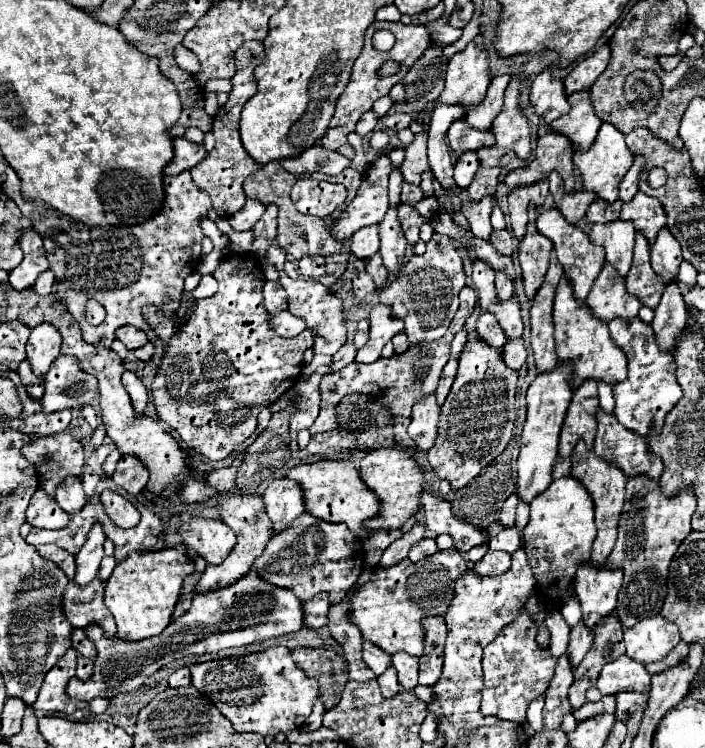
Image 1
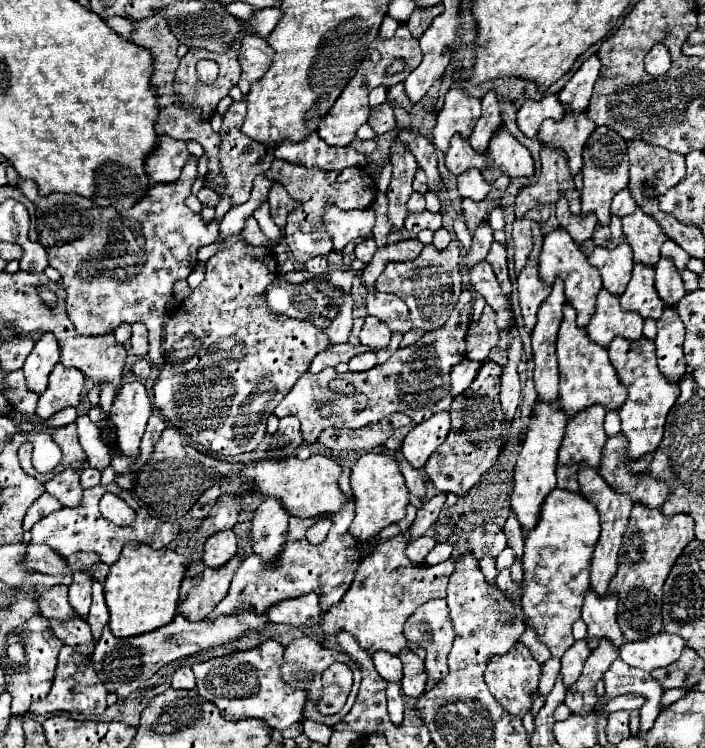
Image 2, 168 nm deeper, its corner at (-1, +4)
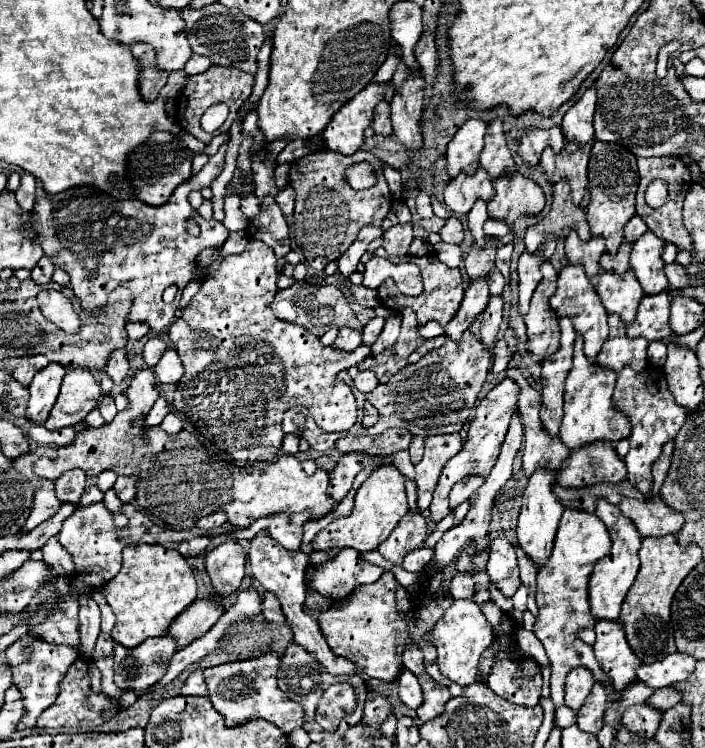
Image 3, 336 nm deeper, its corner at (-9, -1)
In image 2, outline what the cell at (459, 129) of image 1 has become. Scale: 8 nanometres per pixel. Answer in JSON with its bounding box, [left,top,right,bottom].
[445,137,489,175]

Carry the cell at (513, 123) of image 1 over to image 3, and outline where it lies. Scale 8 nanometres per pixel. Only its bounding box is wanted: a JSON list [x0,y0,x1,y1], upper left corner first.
[487,170,545,226]

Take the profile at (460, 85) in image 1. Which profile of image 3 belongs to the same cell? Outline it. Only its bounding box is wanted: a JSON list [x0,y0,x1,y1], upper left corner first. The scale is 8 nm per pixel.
[445,120,487,178]

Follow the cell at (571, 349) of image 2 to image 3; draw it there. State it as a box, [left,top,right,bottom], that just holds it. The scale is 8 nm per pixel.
[561,336,631,450]

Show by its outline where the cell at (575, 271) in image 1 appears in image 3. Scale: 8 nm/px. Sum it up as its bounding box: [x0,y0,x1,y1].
[549,262,607,360]

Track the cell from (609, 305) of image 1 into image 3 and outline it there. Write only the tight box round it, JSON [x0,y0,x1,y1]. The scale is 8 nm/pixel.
[595,314,647,372]

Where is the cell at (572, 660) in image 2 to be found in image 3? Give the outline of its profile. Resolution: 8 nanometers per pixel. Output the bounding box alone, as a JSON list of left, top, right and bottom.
[565,666,595,710]

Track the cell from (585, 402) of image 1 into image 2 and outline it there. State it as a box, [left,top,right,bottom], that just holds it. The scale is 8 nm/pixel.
[557,407,607,467]

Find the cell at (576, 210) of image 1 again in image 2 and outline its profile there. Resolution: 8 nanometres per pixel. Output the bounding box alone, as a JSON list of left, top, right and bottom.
[557,199,597,247]

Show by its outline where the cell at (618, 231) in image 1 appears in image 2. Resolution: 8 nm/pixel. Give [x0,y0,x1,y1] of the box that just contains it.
[589,241,633,295]

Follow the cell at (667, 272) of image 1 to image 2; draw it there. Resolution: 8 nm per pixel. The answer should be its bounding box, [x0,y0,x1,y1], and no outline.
[655,259,685,307]

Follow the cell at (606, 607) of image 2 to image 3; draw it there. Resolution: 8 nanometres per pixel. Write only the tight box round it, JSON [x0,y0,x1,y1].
[595,620,641,692]

